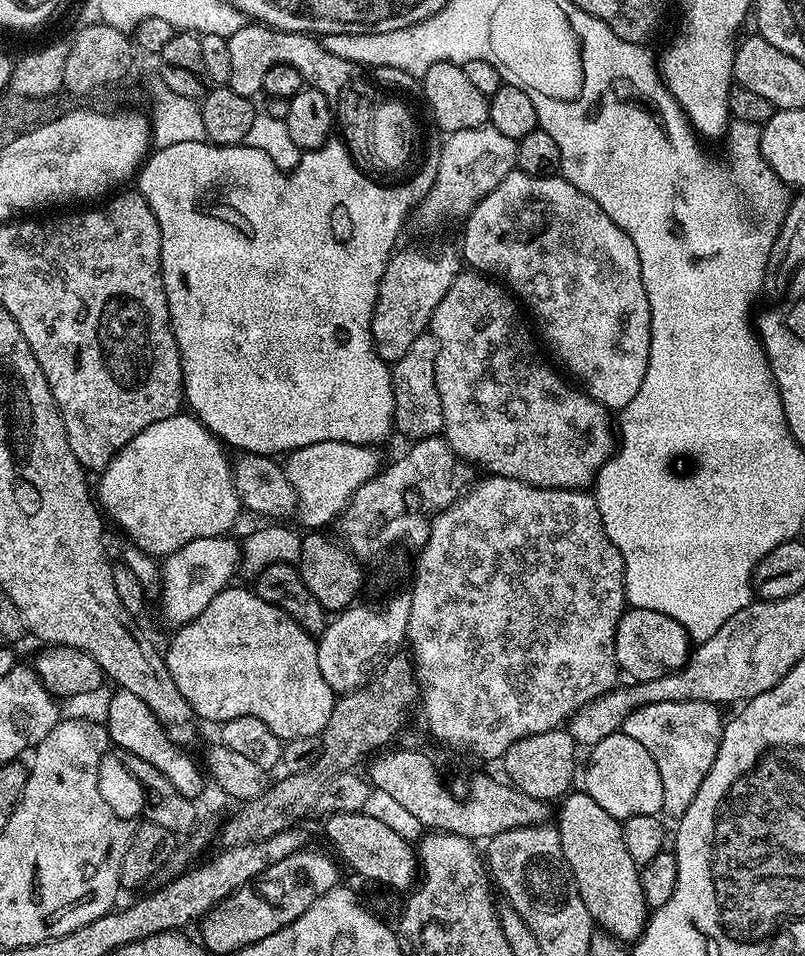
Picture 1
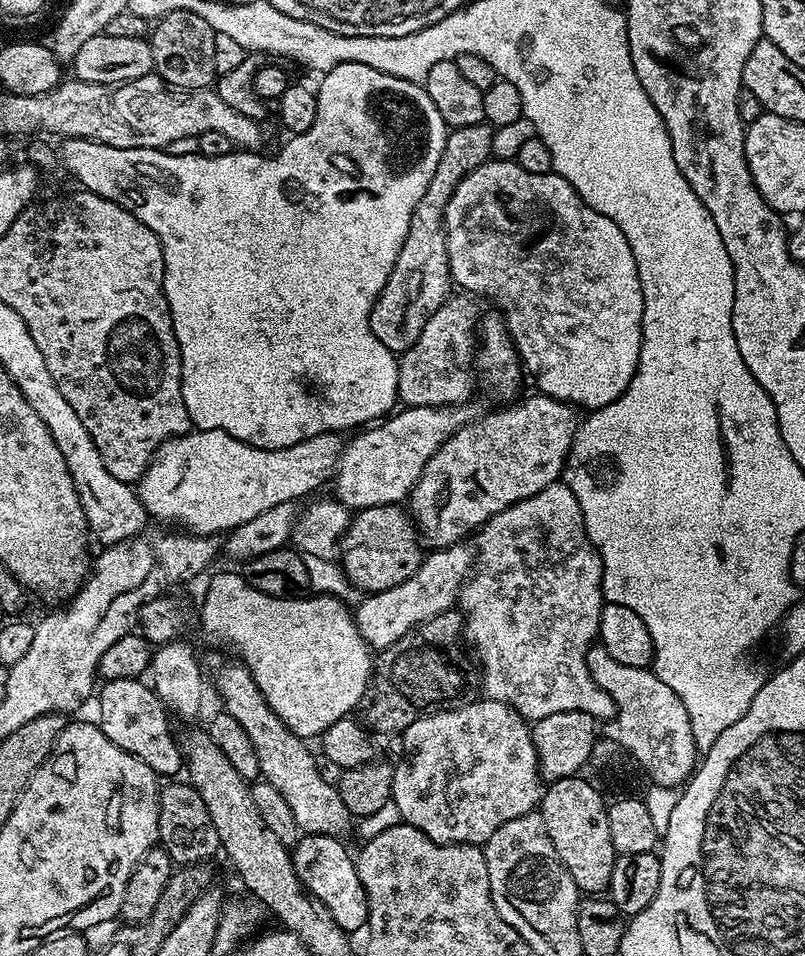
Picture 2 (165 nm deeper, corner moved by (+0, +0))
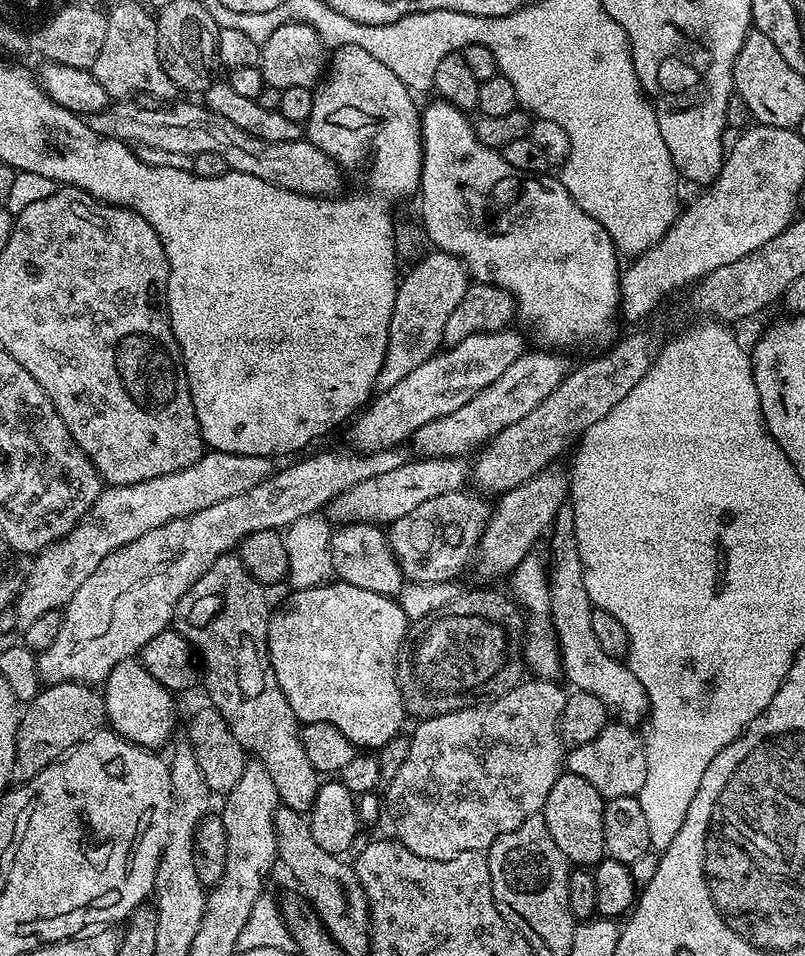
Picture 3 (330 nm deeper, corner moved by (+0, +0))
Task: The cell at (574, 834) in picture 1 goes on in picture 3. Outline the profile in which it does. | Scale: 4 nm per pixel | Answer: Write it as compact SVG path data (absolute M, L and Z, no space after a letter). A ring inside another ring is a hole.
M565 771L554 782L550 794L546 794L543 818L546 830L550 830L550 838L554 838L554 846L562 850L562 854L572 866L595 866L605 859L604 850L604 806L605 799L586 782L586 778L578 778L578 774Z

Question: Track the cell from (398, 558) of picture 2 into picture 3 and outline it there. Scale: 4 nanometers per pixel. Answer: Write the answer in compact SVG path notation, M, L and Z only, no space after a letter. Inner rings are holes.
M459 490L427 499L410 514L387 525L388 544L400 563L405 581L413 584L446 584L455 581L455 576L471 560L473 563L488 525L490 504L484 501L487 499L483 495L466 491Z

